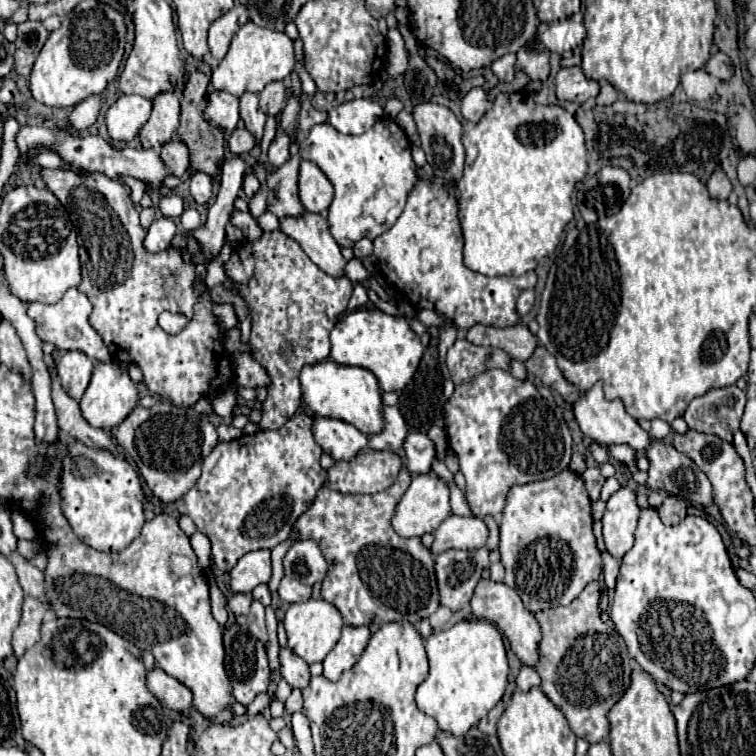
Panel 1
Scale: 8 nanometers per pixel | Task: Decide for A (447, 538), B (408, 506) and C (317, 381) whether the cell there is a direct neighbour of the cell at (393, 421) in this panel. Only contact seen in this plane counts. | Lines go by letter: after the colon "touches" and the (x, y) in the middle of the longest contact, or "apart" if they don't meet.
A: apart
B: apart
C: touches (382, 423)

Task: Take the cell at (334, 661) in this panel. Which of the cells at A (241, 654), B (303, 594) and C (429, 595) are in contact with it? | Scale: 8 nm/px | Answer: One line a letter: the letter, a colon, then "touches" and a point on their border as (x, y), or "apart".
A: apart
B: apart
C: touches (355, 625)

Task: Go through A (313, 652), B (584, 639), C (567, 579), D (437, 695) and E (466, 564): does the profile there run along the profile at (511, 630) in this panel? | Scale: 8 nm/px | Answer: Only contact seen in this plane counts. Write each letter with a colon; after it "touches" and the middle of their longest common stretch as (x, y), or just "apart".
A: apart
B: touches (540, 639)
C: touches (519, 596)
D: touches (488, 622)
E: touches (473, 592)

